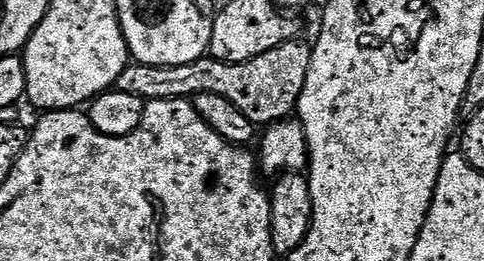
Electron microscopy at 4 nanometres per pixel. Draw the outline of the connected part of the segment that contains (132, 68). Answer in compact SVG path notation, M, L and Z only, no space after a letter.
M302 39L286 41L280 47L268 51L264 55L256 55L248 63L224 63L217 61L209 55L201 57L199 61L184 63L180 67L152 67L151 65L139 65L131 63L126 66L120 75L116 88L124 91L124 95L136 95L141 101L185 101L193 99L196 95L215 93L224 95L228 103L234 104L239 111L244 111L248 119L256 127L269 127L276 121L285 121L297 110L300 91L304 91L304 83L308 79L308 67L310 66L310 54L312 52L309 44L305 45Z

